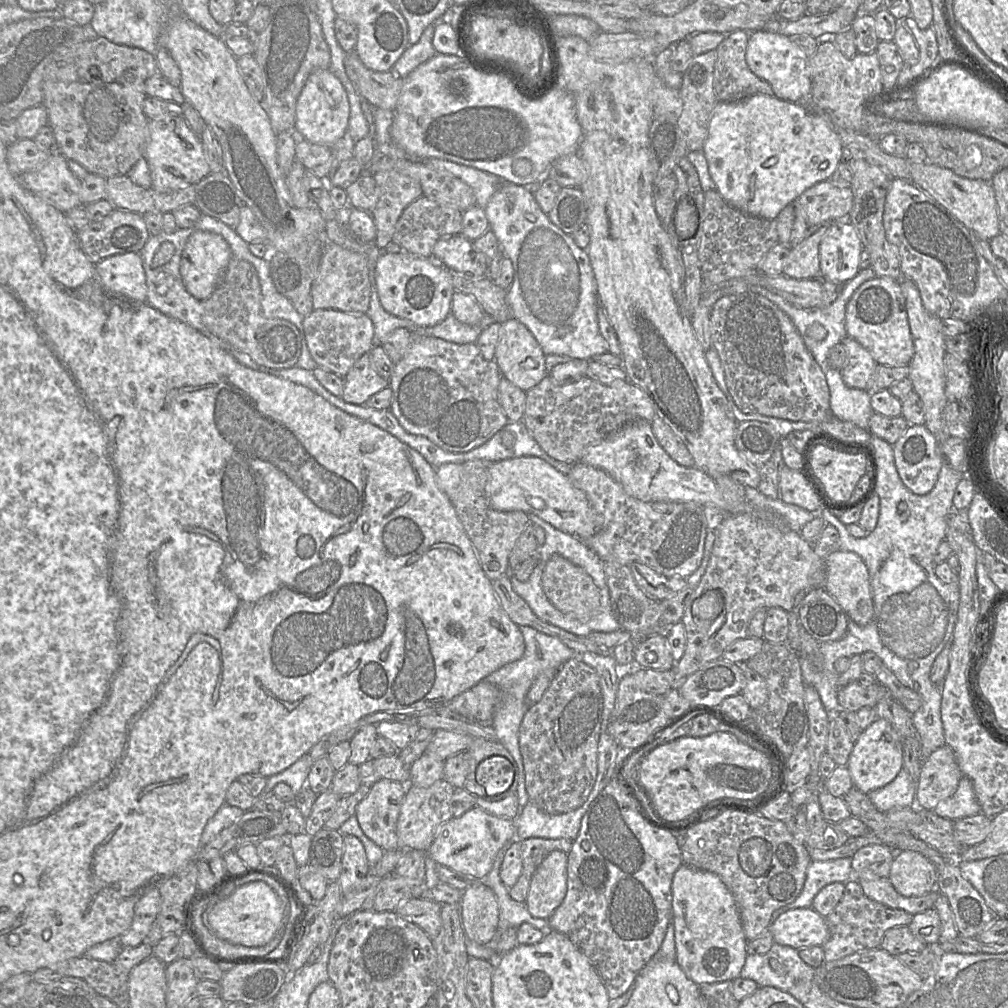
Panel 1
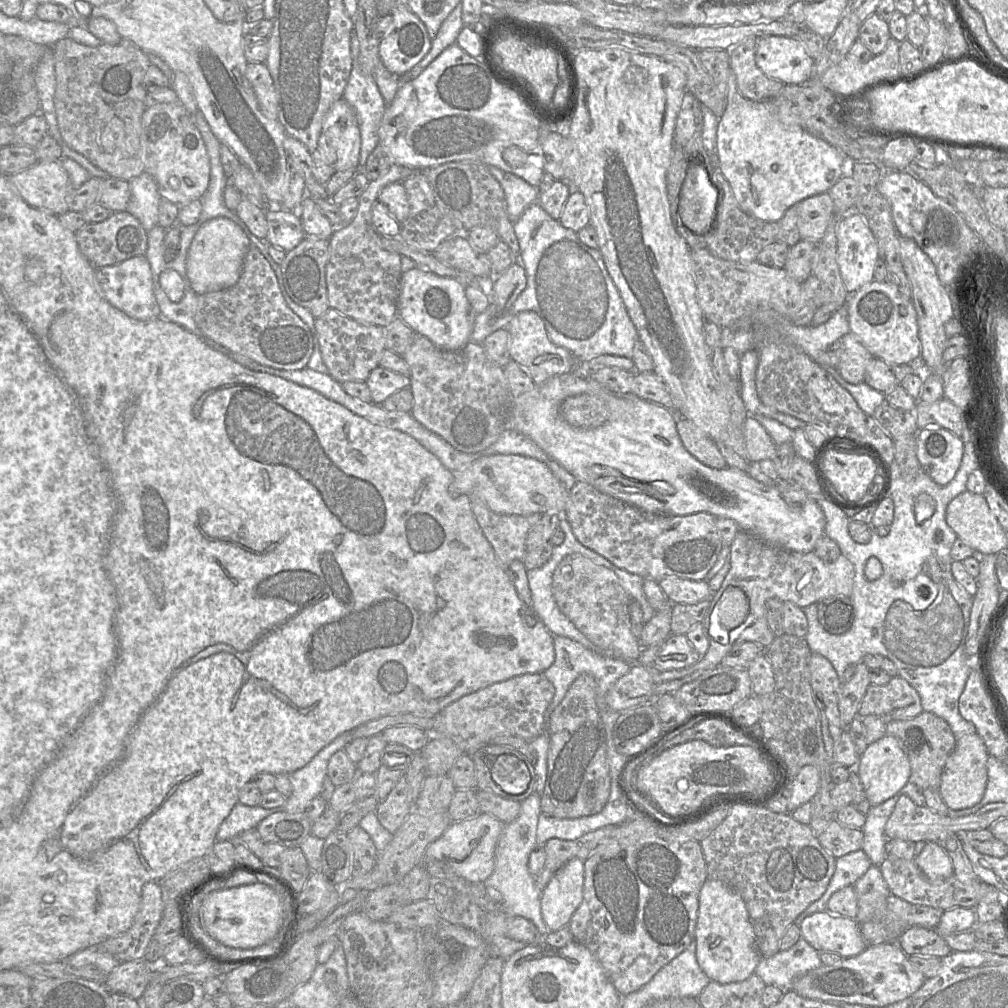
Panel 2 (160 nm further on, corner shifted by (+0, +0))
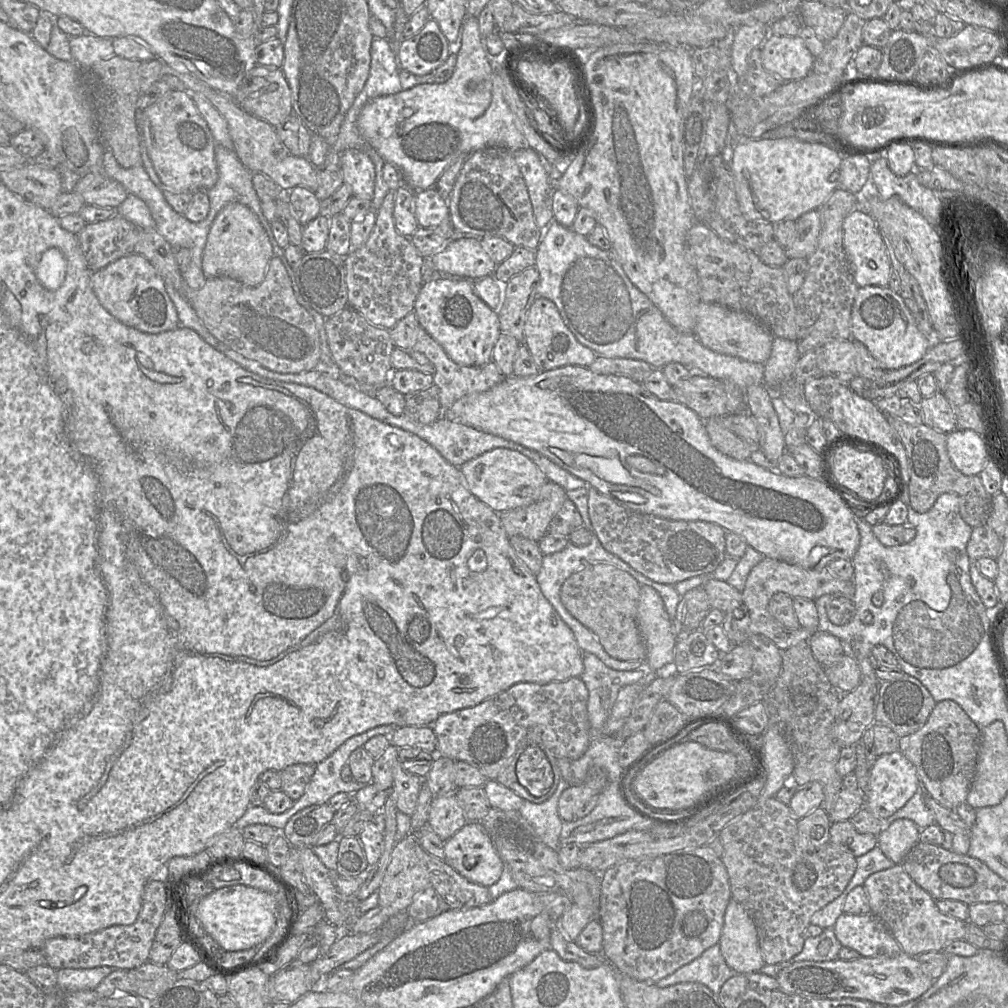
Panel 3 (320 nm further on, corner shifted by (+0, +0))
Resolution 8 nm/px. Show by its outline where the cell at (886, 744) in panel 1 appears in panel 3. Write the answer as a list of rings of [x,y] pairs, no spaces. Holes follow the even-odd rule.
[[[900,751],[878,756],[870,772],[865,807],[878,819],[886,820],[920,787],[914,765]]]

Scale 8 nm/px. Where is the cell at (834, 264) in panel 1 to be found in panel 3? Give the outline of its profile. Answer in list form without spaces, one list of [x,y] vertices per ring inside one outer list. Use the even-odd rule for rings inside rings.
[[[853,210],[845,217],[843,247],[858,287],[888,286],[892,265],[879,227],[869,213]]]

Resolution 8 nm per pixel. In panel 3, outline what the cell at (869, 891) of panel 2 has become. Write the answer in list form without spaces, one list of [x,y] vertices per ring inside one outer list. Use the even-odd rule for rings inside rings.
[[[900,864],[870,875],[863,884],[866,890],[871,914],[877,917],[898,942],[907,955],[918,957],[926,952],[943,952],[950,943],[964,940],[967,922],[943,914],[936,906],[936,900],[918,886]]]

